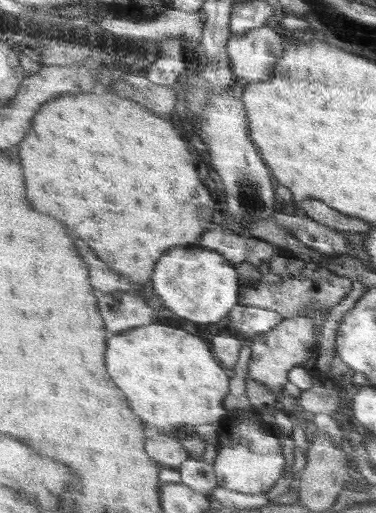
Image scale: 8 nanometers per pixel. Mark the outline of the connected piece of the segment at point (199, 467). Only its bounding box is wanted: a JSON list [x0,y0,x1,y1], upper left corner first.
[178,457,221,496]

